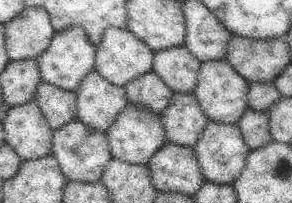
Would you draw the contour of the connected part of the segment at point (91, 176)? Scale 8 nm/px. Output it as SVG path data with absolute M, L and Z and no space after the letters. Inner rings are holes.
M76 118L67 122L63 128L53 131L51 153L68 182L97 182L112 156L107 135L95 128L88 127Z

